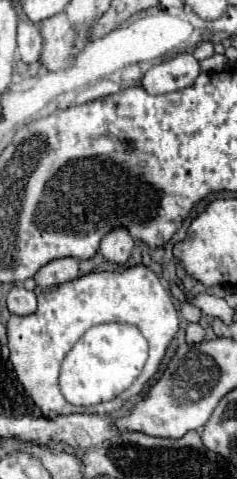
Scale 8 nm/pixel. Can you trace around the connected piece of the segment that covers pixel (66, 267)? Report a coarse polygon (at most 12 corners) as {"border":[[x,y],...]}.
{"border":[[78,259],[46,263],[36,275],[42,289],[78,277]]}

